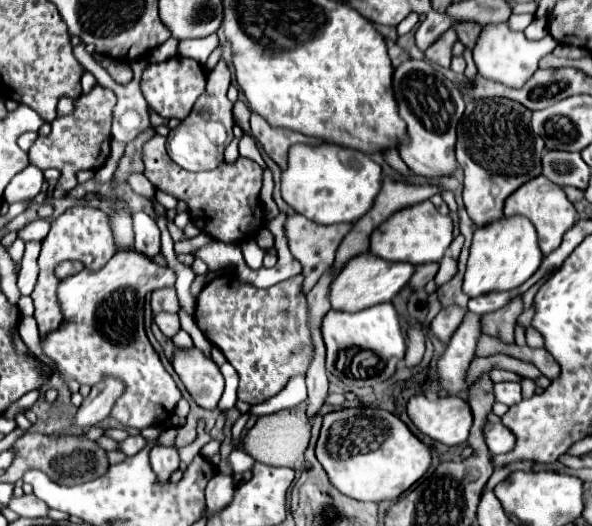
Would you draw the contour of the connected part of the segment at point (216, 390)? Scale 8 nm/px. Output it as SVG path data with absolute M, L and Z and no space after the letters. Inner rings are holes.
M197 348L175 352L173 368L183 380L191 398L207 410L215 410L223 394L223 374L219 366L205 358Z

